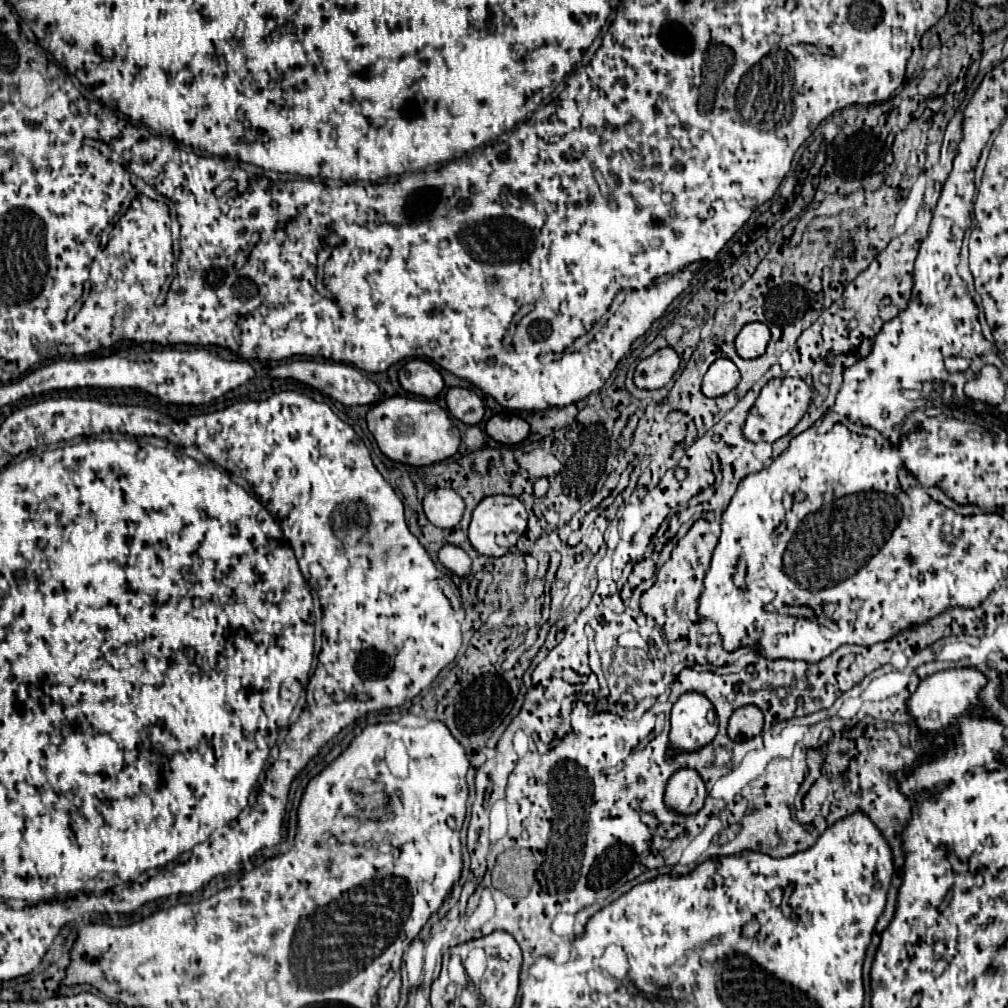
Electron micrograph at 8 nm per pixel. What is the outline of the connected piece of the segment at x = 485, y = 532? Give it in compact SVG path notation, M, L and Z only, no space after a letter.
M487 496L479 502L473 510L471 526L469 526L469 540L479 554L485 556L503 556L527 528L527 510L515 496Z

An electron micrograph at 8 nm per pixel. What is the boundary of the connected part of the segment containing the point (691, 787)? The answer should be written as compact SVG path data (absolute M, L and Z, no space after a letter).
M679 768L667 782L667 806L677 812L699 812L705 802L705 782L693 768Z

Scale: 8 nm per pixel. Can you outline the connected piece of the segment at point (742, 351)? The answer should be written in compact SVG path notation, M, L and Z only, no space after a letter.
M751 322L739 332L739 336L735 340L737 354L741 358L759 358L761 354L765 354L769 338L771 338L771 332L765 324Z

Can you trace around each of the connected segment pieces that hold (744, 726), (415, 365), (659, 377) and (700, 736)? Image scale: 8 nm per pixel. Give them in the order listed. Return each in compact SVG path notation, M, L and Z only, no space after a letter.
M753 704L737 708L729 720L729 736L733 740L753 738L761 734L761 728L763 728L763 712Z
M409 360L399 370L399 384L405 392L433 398L443 390L441 374L425 360Z
M667 346L637 364L633 382L641 390L657 390L663 388L677 370L679 370L679 356L673 348Z
M685 692L671 710L671 752L693 752L709 744L717 734L717 724L709 716L717 716L707 696Z

